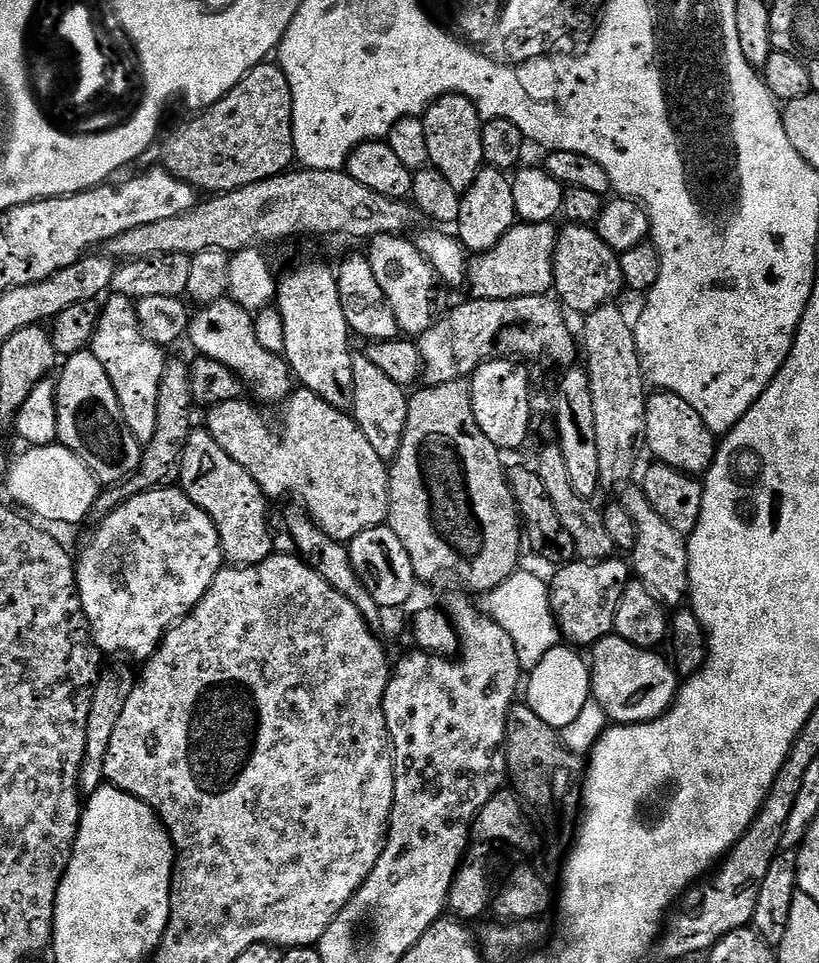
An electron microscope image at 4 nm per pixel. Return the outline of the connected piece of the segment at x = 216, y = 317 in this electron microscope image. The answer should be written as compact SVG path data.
M231 298L205 304L197 312L200 313L191 317L187 335L197 348L195 351L206 358L214 358L214 362L222 362L222 366L230 366L230 370L238 374L247 391L253 392L261 405L283 405L294 391L292 369L281 353L265 350L258 343L258 334L254 334L256 322L253 313L238 306Z

